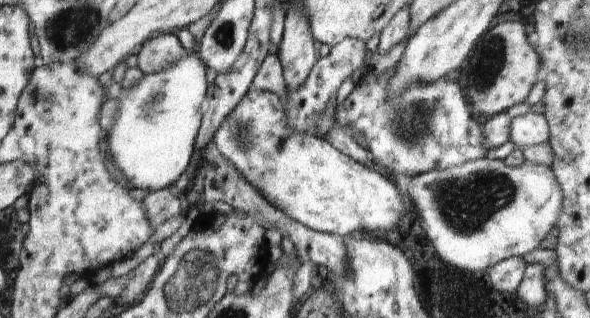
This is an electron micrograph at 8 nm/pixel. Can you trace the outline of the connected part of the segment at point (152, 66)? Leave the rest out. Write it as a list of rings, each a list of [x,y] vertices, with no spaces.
[[[160,33],[146,39],[135,55],[138,58],[137,67],[143,72],[153,73],[162,70],[174,62],[183,53],[183,46],[174,33]]]

